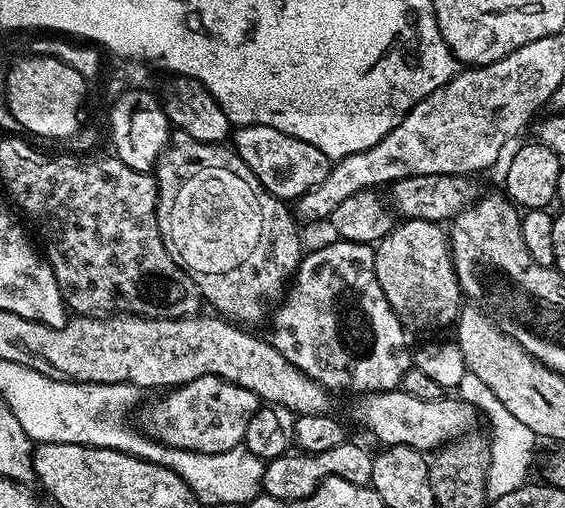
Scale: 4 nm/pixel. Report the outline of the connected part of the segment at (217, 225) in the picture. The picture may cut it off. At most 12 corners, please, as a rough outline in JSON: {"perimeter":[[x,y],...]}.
{"perimeter":[[231,146],[156,160],[171,259],[240,325],[302,258],[289,204]]}

